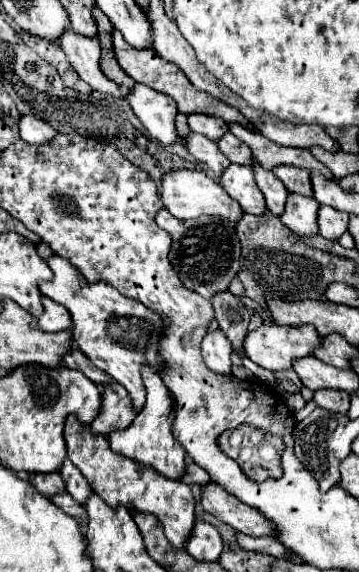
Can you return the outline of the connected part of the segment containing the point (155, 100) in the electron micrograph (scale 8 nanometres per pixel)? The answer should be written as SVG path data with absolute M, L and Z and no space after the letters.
M136 85L128 95L128 103L152 139L160 141L162 145L174 145L178 141L178 109L172 97L166 97L150 87Z

